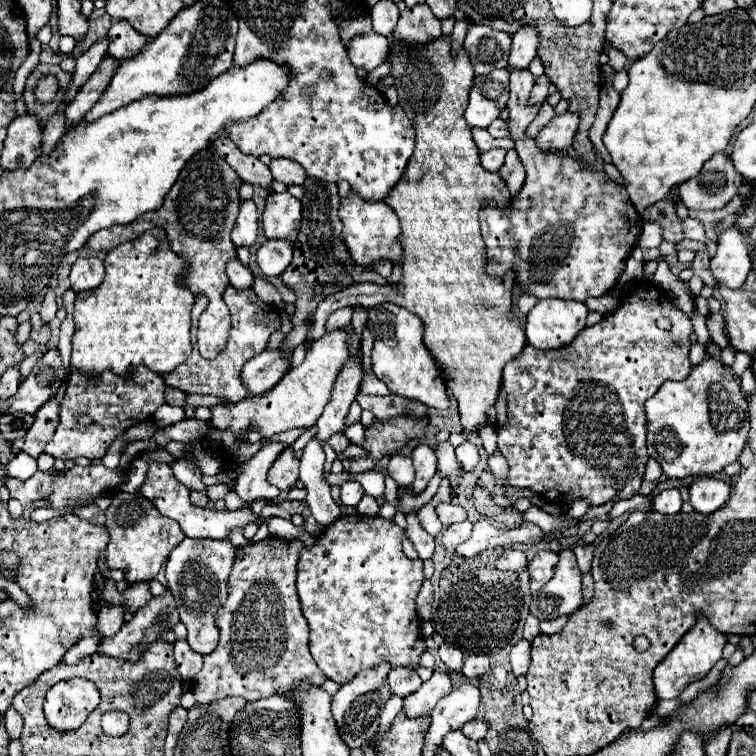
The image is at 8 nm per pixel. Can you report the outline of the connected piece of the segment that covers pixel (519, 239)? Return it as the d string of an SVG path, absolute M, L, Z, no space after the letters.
M510 70L510 136L516 142L516 152L526 168L526 180L522 190L510 198L508 210L500 210L494 204L484 204L480 210L482 236L488 248L486 274L504 276L508 270L516 272L516 284L522 294L532 294L536 298L560 298L586 302L590 296L602 296L612 290L618 276L626 268L626 258L638 244L642 232L642 216L636 212L622 184L608 178L604 170L592 170L580 164L564 150L540 150L536 140L526 136L526 128L536 118L540 106L528 104L530 90L534 86L534 76L528 70Z

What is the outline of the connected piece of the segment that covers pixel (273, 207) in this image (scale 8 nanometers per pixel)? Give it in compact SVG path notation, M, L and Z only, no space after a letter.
M270 192L266 196L266 210L262 214L262 226L266 238L284 238L294 242L300 230L302 204L290 192Z

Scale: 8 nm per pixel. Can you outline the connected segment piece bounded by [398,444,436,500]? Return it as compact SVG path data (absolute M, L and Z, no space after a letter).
M424 444L416 446L414 452L412 452L412 462L414 462L414 468L416 468L416 478L414 478L412 484L398 488L398 500L402 498L404 492L422 494L422 490L426 490L430 478L436 474L436 456L434 456L432 448L424 446Z

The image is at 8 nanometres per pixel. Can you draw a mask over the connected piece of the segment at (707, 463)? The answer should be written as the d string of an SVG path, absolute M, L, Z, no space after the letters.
M704 358L698 366L692 368L688 378L674 382L668 380L660 390L646 402L648 418L648 456L654 458L668 478L686 478L686 476L712 476L722 472L726 464L738 460L744 442L748 438L748 404L746 396L740 390L740 382L734 378L732 370L716 358Z

